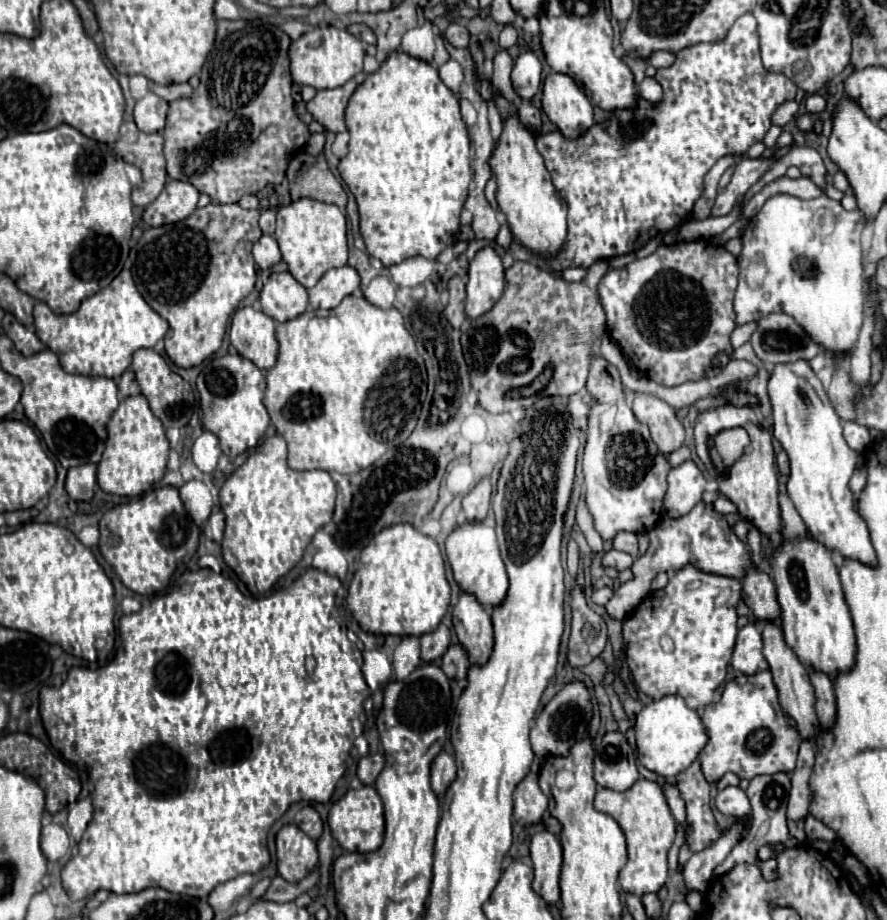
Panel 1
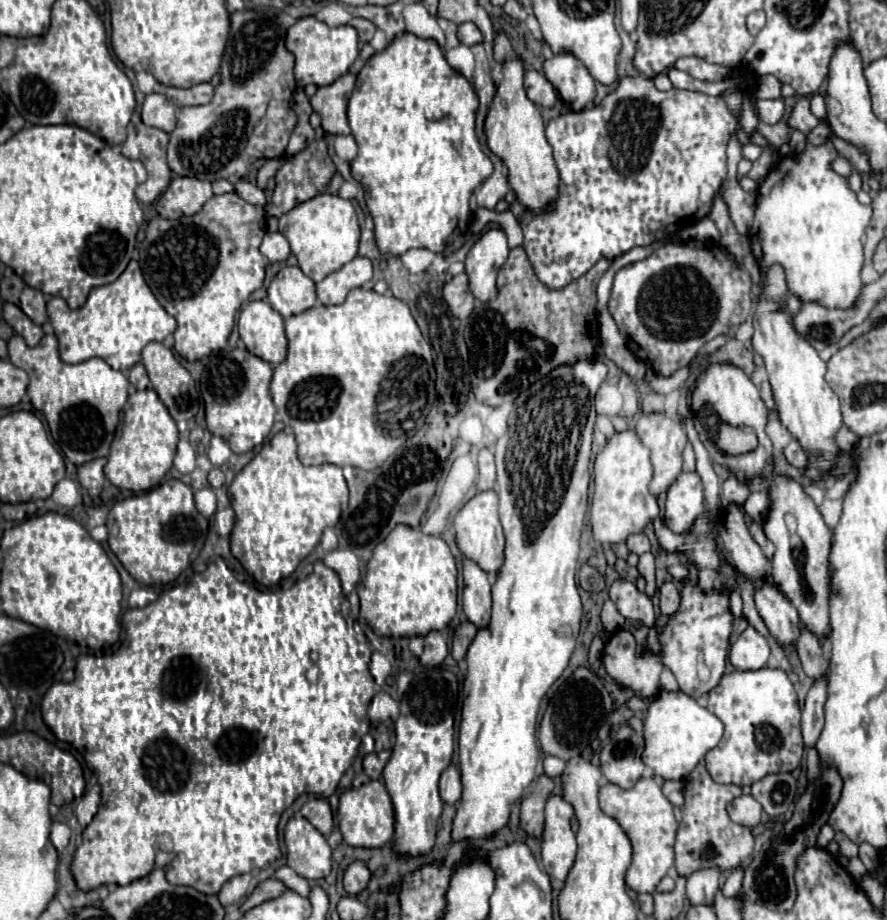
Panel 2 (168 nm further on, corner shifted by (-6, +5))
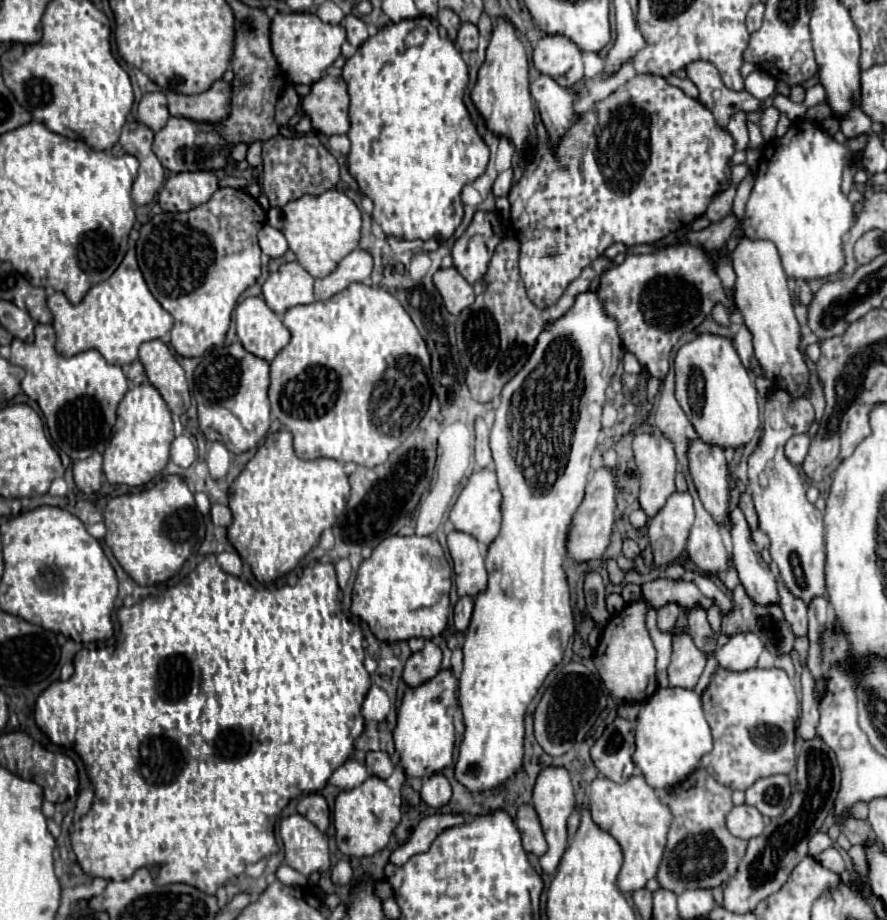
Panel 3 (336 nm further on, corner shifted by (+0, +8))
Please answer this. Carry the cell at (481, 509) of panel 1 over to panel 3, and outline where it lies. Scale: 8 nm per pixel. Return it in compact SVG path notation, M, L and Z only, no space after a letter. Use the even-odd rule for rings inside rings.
M482 418L476 422L476 466L478 468L488 468L492 464L490 448L488 448L488 428Z

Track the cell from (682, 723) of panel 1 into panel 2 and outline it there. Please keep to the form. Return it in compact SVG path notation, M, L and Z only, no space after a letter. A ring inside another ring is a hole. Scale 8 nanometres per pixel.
M660 691L650 703L644 717L644 753L642 761L662 781L684 781L698 761L718 745L722 737L720 719L706 707L698 705L696 699L682 691Z

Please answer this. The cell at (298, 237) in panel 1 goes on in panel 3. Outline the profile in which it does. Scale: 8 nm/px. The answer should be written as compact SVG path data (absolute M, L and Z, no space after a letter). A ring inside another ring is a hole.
M328 190L318 196L302 196L288 202L282 208L268 210L268 224L280 230L290 250L296 254L296 262L314 278L326 278L338 262L358 248L360 240L360 210L356 204L340 190Z

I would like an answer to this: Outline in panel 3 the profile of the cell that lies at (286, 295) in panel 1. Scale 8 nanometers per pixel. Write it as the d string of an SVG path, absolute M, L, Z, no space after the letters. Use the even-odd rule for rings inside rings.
M288 262L266 278L262 292L266 304L278 316L282 316L288 308L300 304L312 304L316 300L312 284L314 278L298 262Z

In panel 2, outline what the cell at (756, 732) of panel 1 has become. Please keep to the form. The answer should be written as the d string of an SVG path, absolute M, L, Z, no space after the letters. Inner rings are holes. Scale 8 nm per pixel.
M758 669L758 671L732 671L722 675L720 683L708 693L708 709L722 721L724 737L716 749L706 753L706 769L712 773L714 781L734 783L734 785L752 785L770 773L792 773L804 753L802 733L800 733L800 705L796 689L782 669Z

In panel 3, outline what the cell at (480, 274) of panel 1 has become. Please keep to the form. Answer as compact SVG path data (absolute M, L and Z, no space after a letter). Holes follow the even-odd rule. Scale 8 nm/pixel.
M476 212L468 230L452 246L454 268L470 284L482 282L494 248L502 240L502 230L494 222L500 222L494 212Z

